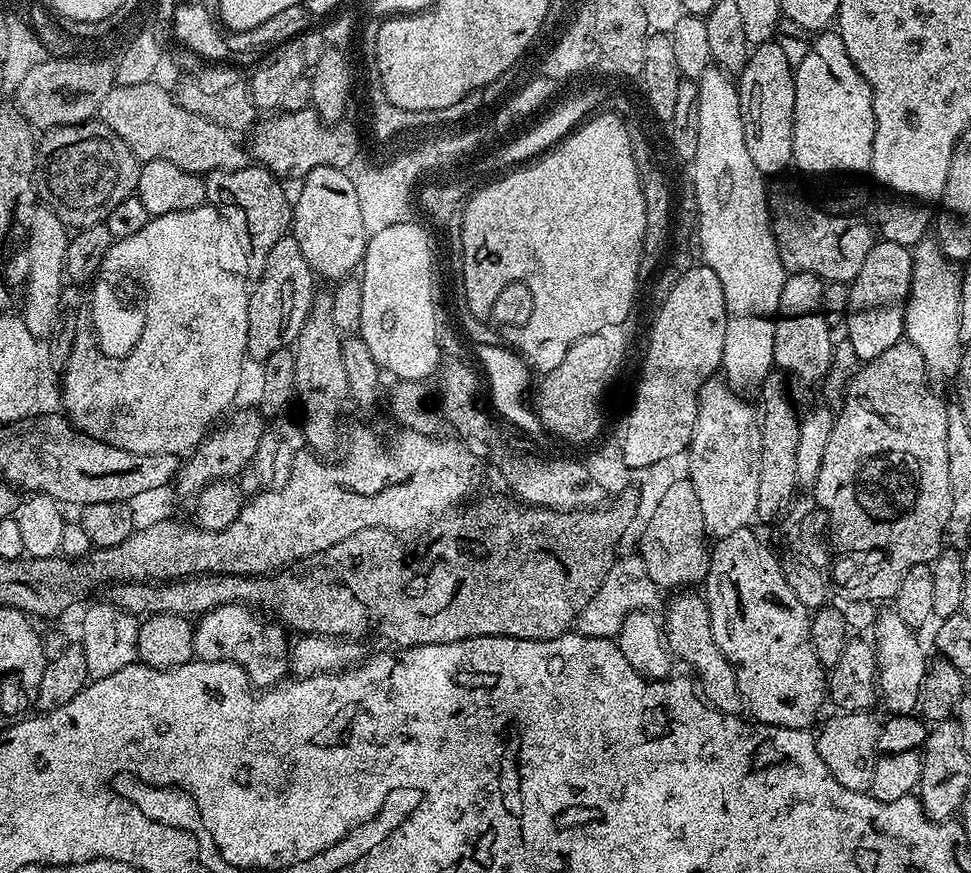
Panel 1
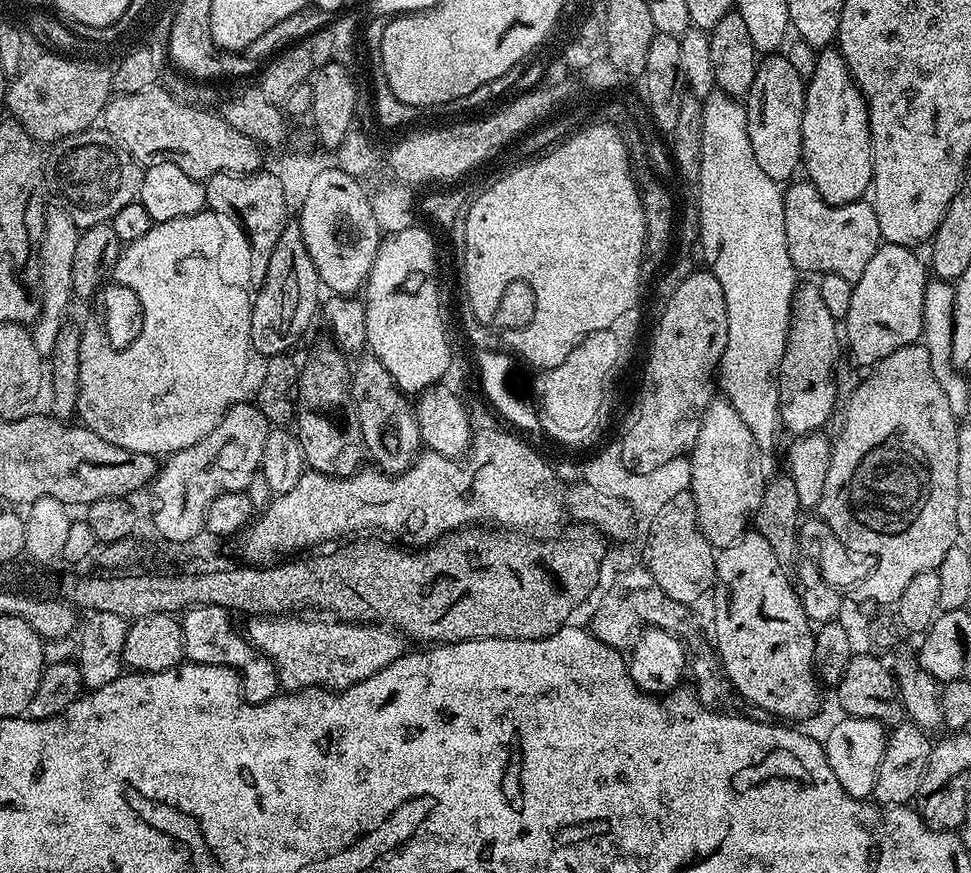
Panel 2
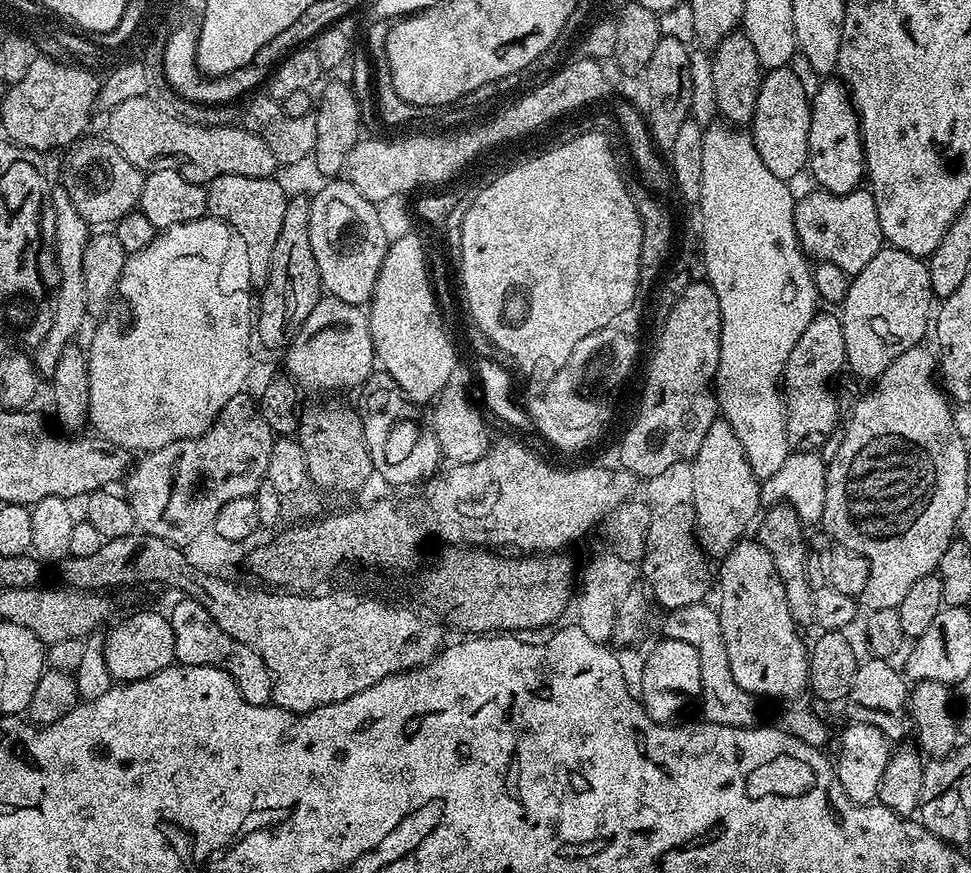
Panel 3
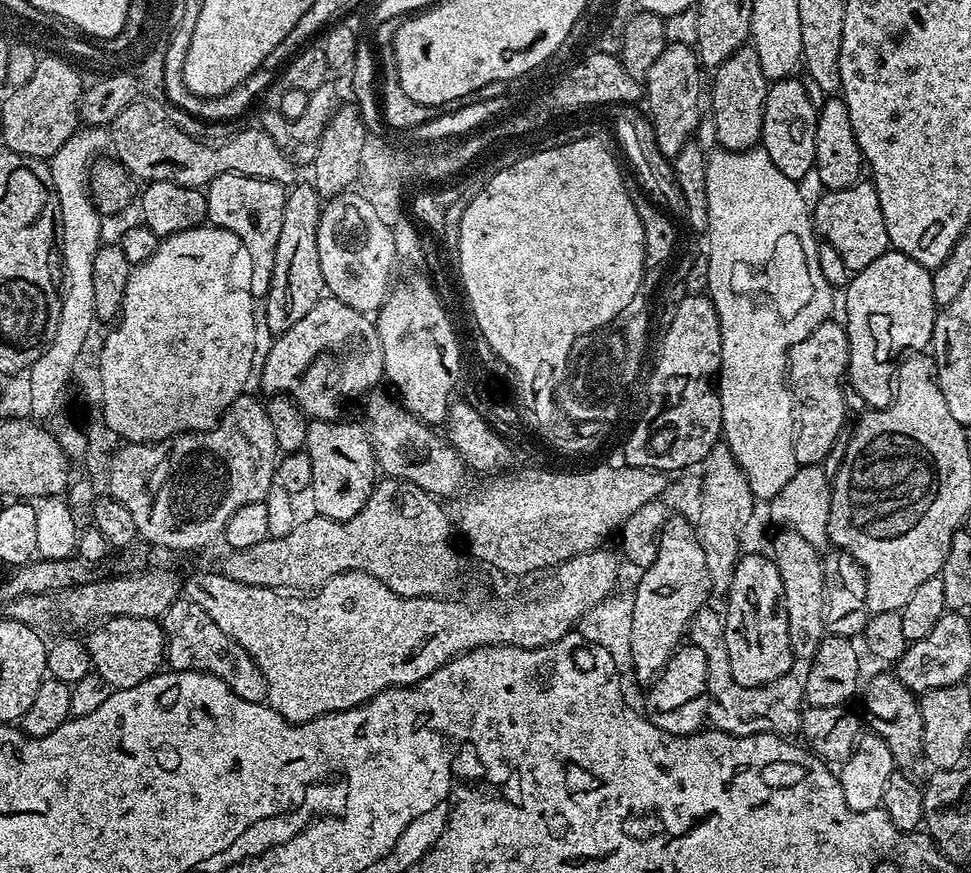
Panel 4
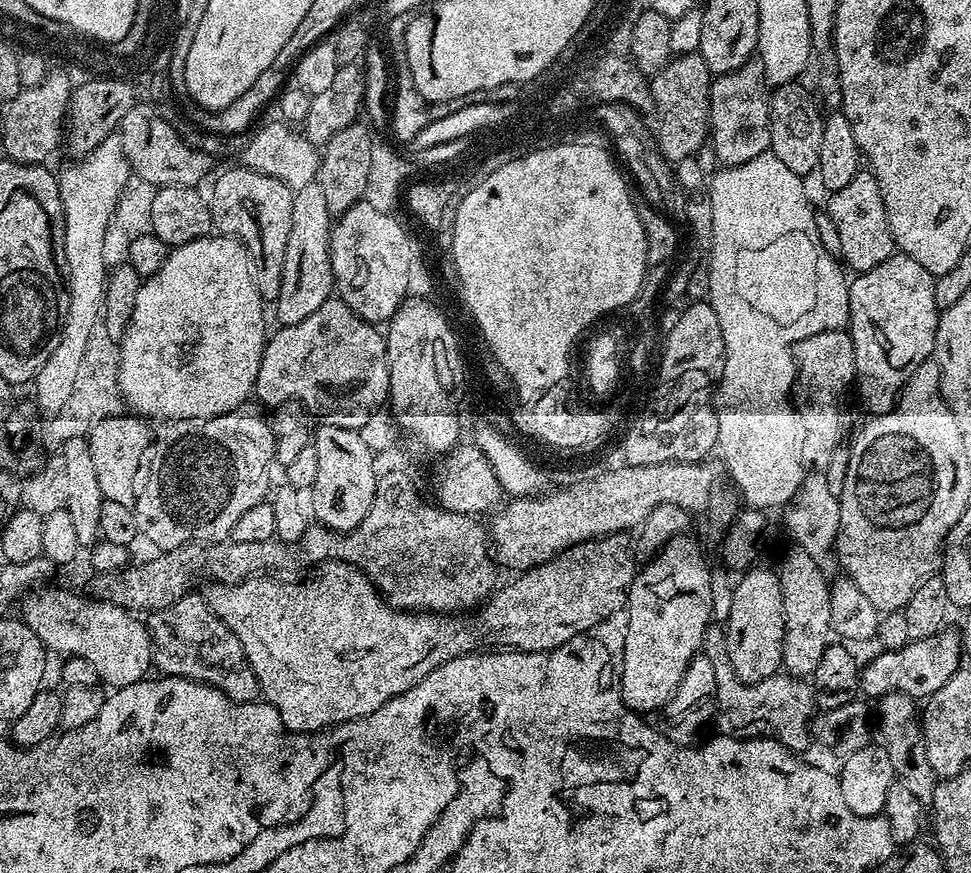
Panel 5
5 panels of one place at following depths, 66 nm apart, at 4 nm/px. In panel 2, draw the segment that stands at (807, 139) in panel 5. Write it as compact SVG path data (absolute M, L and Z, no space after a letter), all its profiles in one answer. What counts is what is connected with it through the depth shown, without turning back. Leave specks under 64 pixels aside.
M768 54L756 65L754 82L750 82L750 90L746 97L746 130L750 134L750 146L754 149L754 159L769 178L778 182L793 179L796 171L801 171L804 151L802 150L802 114L804 113L805 77L781 54Z

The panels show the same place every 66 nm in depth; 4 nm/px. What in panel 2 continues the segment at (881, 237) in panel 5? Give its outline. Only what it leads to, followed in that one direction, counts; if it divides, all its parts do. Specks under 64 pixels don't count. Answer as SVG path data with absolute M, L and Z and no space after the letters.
M789 183L783 193L786 246L797 273L829 272L829 277L840 282L862 278L862 270L866 270L882 243L878 214L871 203L861 198L849 204L827 204L812 183L796 183Z

